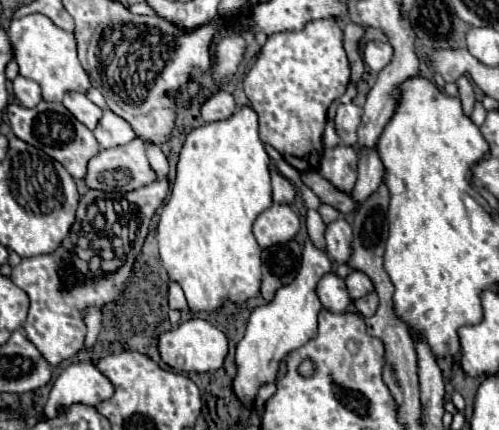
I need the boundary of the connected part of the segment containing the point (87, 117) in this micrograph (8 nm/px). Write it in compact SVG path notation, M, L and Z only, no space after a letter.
M67 92L63 98L63 106L81 122L85 124L89 130L95 130L97 122L101 120L103 110L99 106L95 106L85 94L81 92Z

